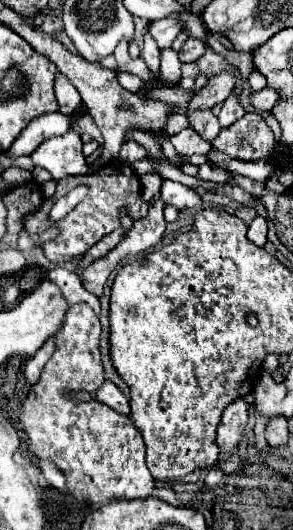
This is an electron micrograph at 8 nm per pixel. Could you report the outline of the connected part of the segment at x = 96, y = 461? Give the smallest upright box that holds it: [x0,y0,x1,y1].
[21,302,155,504]

